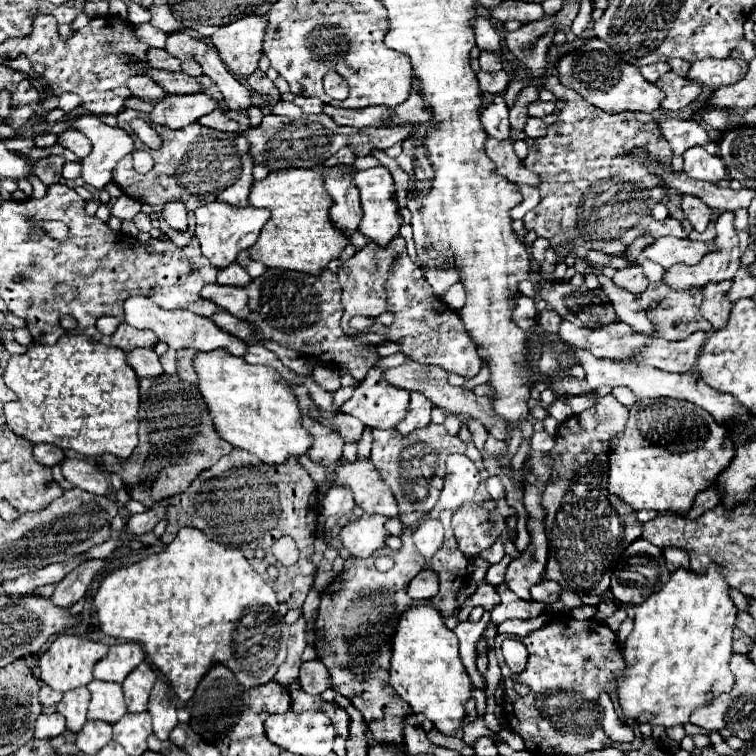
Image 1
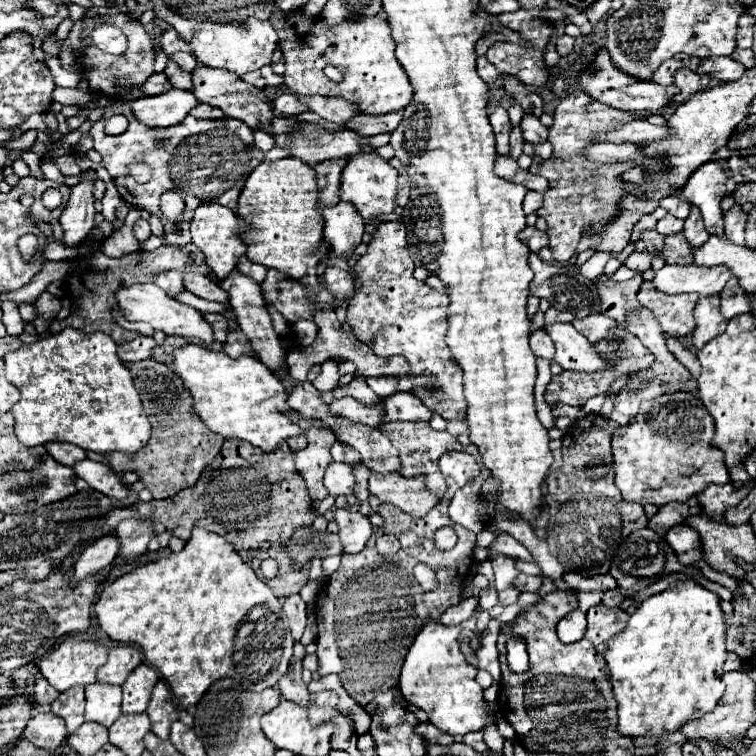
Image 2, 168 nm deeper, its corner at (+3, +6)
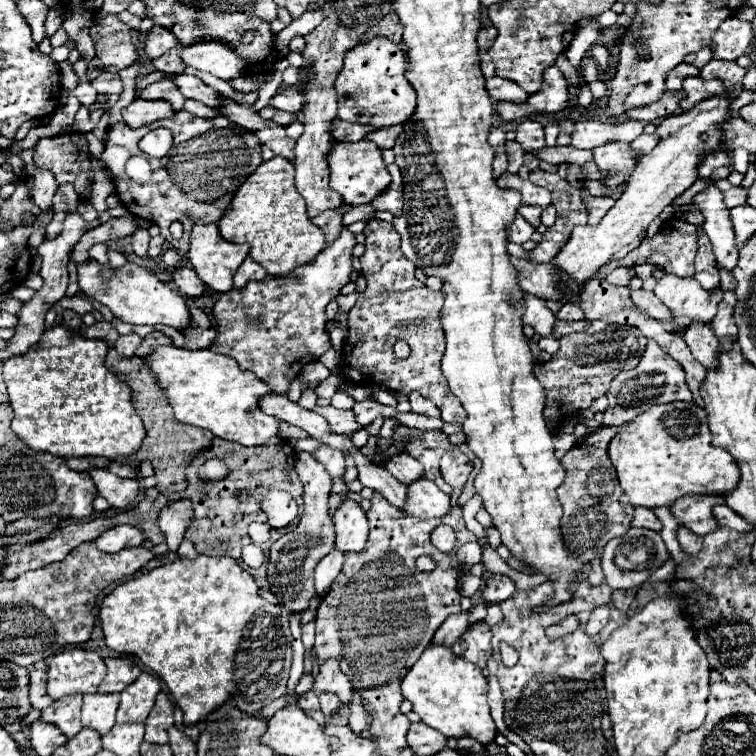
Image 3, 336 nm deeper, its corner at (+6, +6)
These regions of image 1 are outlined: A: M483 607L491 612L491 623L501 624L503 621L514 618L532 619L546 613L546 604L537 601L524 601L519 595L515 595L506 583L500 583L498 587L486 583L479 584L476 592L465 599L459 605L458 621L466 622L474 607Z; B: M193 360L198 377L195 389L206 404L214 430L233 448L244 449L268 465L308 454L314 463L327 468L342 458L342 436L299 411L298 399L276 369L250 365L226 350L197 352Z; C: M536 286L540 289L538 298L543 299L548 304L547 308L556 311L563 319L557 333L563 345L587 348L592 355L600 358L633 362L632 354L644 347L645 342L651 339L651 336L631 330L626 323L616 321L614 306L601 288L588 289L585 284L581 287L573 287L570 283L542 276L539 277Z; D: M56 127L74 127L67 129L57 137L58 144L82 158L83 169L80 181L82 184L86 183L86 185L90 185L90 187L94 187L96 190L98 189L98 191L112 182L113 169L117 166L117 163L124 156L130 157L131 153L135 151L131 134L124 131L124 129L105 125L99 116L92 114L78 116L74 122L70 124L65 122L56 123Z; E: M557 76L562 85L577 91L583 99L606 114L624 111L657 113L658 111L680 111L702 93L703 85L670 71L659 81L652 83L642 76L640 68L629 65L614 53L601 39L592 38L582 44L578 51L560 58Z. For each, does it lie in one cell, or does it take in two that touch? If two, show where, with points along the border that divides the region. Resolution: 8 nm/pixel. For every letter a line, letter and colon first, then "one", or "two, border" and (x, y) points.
A: two, border (496, 587), (498, 603), (490, 611)
B: two, border (303, 414), (301, 423), (312, 440), (306, 451), (307, 453)
C: two, border (563, 320), (569, 320), (580, 327), (598, 327), (603, 323), (616, 321)
D: two, border (72, 128), (79, 130), (91, 144), (90, 151), (82, 159)
E: two, border (656, 84), (664, 95), (661, 100), (660, 110)

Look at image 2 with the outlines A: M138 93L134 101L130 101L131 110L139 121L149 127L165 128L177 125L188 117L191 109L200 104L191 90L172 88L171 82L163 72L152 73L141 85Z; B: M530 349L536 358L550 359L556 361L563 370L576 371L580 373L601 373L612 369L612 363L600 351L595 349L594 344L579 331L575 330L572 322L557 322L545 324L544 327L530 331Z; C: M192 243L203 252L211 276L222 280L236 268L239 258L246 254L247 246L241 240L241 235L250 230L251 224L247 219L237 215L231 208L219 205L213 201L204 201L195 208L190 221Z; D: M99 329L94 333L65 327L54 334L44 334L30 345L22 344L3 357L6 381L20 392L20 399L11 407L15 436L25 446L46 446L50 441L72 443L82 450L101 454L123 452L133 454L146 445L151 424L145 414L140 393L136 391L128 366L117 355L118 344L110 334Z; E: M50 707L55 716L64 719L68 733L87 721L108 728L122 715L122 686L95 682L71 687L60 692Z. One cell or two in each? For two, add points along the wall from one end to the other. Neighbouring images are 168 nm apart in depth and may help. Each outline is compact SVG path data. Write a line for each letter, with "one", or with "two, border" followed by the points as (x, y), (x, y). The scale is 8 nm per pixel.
A: two, border (172, 88), (158, 94), (139, 95)
B: two, border (544, 327), (553, 343), (554, 352), (552, 360)
C: one
D: one
E: two, border (84, 686), (85, 704), (83, 717), (85, 721)

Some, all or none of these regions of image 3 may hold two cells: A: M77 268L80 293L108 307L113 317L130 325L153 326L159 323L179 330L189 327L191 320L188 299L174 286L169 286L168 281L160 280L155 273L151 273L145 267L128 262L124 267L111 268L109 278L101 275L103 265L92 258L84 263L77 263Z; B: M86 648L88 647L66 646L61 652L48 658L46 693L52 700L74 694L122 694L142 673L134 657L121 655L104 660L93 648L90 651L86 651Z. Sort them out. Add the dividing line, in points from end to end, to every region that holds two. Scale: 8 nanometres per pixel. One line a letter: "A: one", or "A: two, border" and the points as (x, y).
A: one
B: two, border (105, 660), (106, 672), (97, 686), (97, 692)

